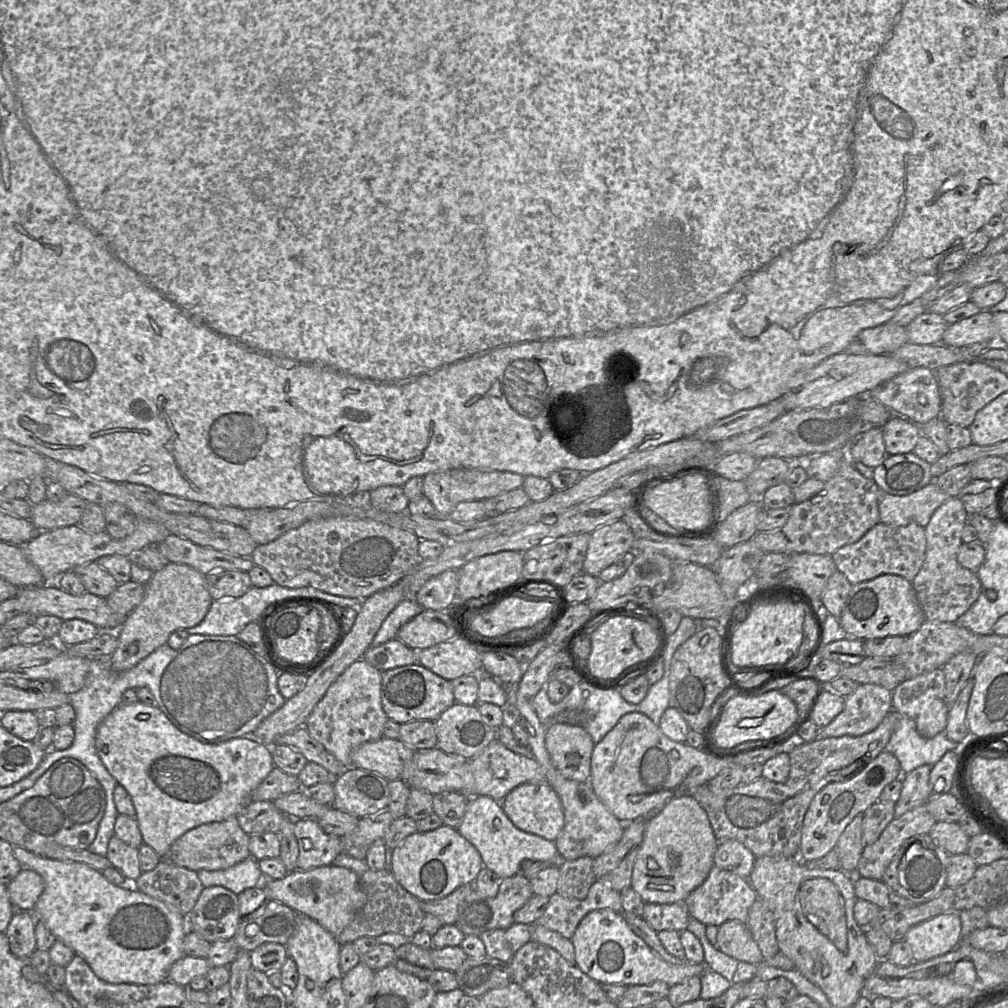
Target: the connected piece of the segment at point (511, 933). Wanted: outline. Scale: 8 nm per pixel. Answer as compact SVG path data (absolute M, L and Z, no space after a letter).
M513 923L506 929L491 929L479 935L486 949L486 956L509 962L516 951L532 940L532 924Z

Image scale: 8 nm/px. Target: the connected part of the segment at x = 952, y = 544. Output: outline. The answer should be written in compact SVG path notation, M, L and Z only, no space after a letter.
M950 497L934 511L925 526L926 556L911 583L926 620L956 622L982 592L977 573L963 567L957 560L962 532L967 522L968 513L961 498Z

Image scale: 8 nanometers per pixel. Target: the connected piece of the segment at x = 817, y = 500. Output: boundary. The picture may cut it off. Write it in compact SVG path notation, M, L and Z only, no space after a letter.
M846 458L836 474L825 482L820 493L791 506L789 519L782 527L757 532L752 540L765 553L832 555L840 547L858 541L880 522L879 499L878 485L858 472Z

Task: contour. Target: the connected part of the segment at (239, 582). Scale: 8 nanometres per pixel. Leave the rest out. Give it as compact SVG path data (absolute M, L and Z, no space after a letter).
M218 570L205 577L214 601L240 597L252 587L248 572L245 571Z

